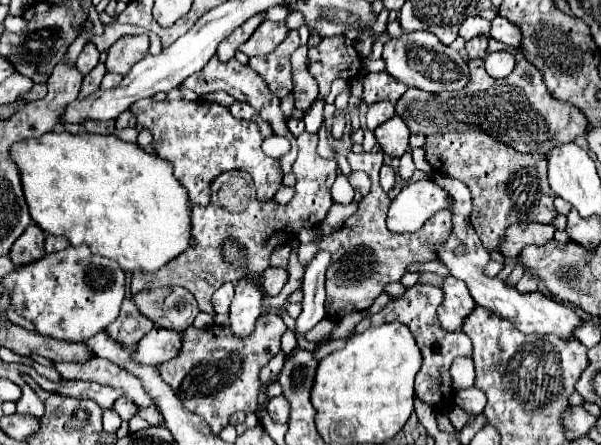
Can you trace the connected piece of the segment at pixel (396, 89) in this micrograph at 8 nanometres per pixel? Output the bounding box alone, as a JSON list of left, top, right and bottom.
[363,74,407,104]

